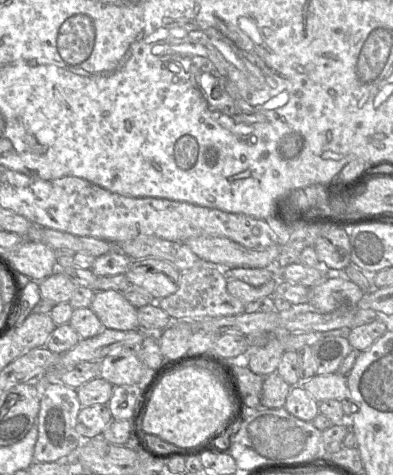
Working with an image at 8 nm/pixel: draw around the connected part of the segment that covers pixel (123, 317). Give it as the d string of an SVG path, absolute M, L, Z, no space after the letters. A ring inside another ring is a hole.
M116 290L96 292L89 308L96 314L104 328L139 330L137 309Z

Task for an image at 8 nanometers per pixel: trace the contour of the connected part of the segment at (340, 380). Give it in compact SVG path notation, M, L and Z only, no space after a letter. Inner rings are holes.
M339 373L315 375L299 385L302 385L317 402L330 399L341 401L350 397L347 378Z

